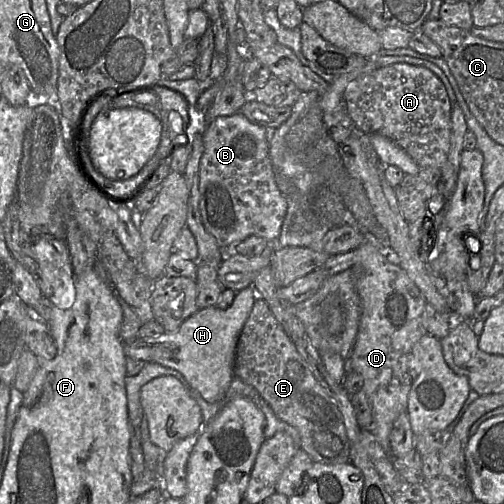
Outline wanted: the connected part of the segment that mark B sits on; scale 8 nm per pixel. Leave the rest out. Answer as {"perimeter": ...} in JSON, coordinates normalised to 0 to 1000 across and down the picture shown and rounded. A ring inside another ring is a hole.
{"perimeter":[[[468,224],[450,232],[431,232],[429,236],[419,238],[409,254],[403,266],[403,284],[405,302],[397,315],[395,331],[395,415],[399,437],[409,458],[427,472],[438,494],[458,496],[462,486],[494,468],[520,470],[532,482],[548,480],[558,464],[560,446],[571,417],[571,395],[560,385],[546,361],[542,327],[536,313],[534,284],[530,276],[530,254],[500,244],[478,224]]]}

